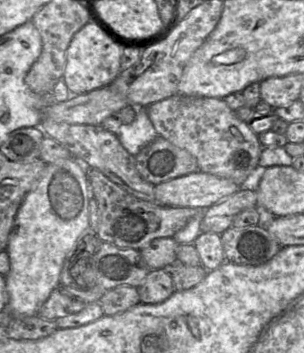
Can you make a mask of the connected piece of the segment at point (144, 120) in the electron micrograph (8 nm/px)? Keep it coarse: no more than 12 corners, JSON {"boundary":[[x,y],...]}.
{"boundary":[[146,108],[134,121],[121,126],[116,136],[132,156],[158,134]]}

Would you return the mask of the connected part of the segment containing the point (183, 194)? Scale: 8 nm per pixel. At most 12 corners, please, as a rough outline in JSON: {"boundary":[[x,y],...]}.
{"boundary":[[198,171],[154,186],[162,206],[207,209],[240,188]]}

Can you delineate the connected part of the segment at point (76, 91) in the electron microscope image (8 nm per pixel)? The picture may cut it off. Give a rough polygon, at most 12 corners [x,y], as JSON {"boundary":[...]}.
{"boundary":[[89,21],[66,50],[71,95],[110,85],[123,49]]}

